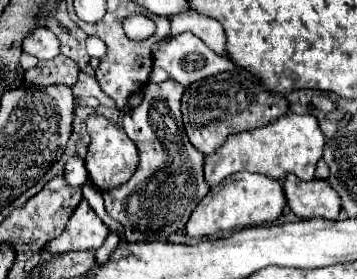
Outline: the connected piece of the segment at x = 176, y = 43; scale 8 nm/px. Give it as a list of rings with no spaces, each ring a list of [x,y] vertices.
[[[183,32],[171,40],[161,42],[155,52],[155,66],[169,72],[173,80],[183,86],[189,86],[201,78],[221,74],[222,72],[243,72],[227,56],[215,54],[205,46],[195,34]]]

